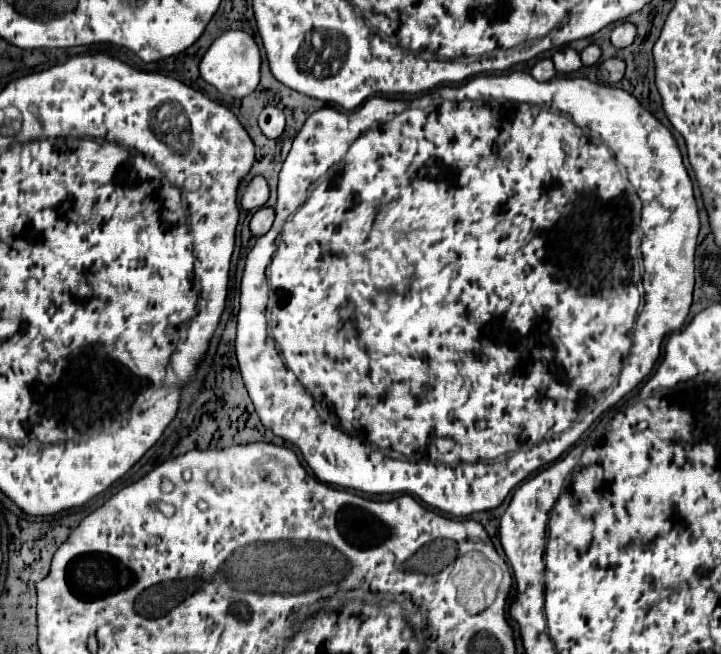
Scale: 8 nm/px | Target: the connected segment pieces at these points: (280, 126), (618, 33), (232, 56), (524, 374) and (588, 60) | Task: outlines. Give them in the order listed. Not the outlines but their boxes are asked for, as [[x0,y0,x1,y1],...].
[[259,106,285,138],[611,22,637,48],[199,30,261,98],[235,72,700,516],[581,44,601,66]]

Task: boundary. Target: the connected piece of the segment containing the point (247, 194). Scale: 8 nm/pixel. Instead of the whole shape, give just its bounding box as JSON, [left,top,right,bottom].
[241,176,269,210]

